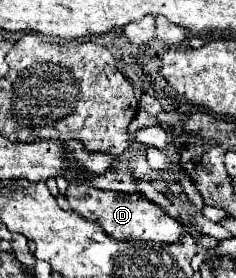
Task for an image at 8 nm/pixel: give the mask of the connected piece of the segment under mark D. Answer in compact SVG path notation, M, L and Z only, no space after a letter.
M69 183L67 189L69 205L75 213L79 213L85 219L101 223L101 227L119 241L155 241L155 243L179 243L185 235L185 225L171 217L161 205L153 203L141 193L117 193L117 191L101 191L89 185Z

